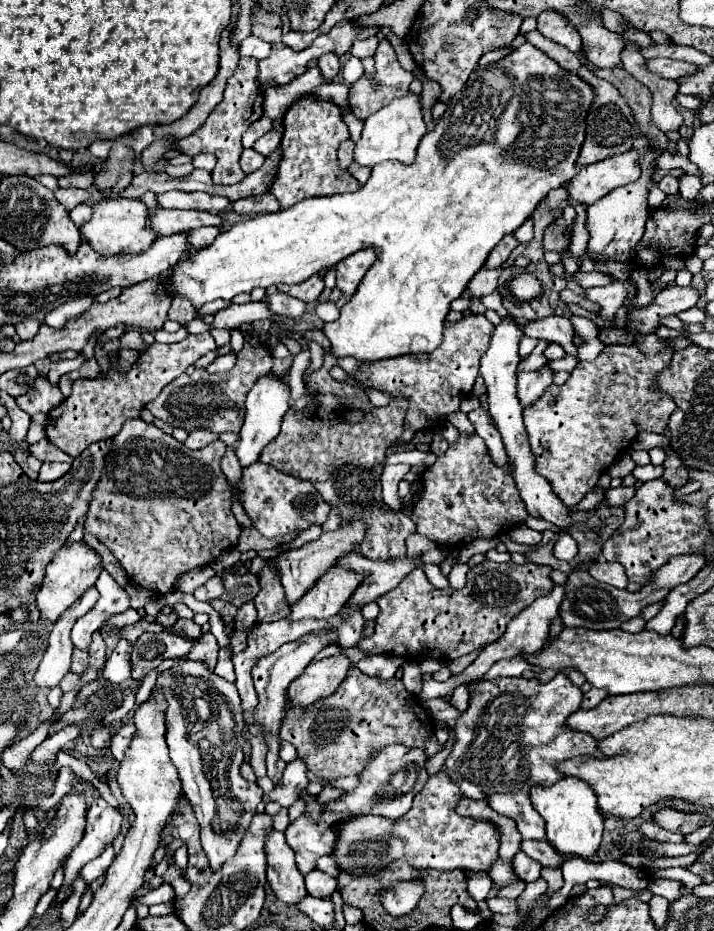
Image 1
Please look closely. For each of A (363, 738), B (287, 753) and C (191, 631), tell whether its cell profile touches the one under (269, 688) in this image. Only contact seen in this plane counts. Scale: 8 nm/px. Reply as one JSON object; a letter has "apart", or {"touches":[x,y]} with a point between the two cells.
{"A":{"touches":[282,724]},"B":{"touches":[278,752]},"C":"apart"}

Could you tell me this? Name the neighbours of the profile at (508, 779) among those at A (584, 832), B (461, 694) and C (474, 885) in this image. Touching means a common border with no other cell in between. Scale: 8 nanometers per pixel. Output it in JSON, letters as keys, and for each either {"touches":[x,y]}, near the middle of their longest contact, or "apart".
{"A":{"touches":[535,809]},"B":{"touches":[468,698]},"C":"apart"}

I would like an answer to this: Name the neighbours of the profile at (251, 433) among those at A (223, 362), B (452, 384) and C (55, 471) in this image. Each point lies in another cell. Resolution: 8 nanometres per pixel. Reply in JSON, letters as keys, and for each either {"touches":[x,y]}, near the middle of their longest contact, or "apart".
{"A":"apart","B":"apart","C":"apart"}

